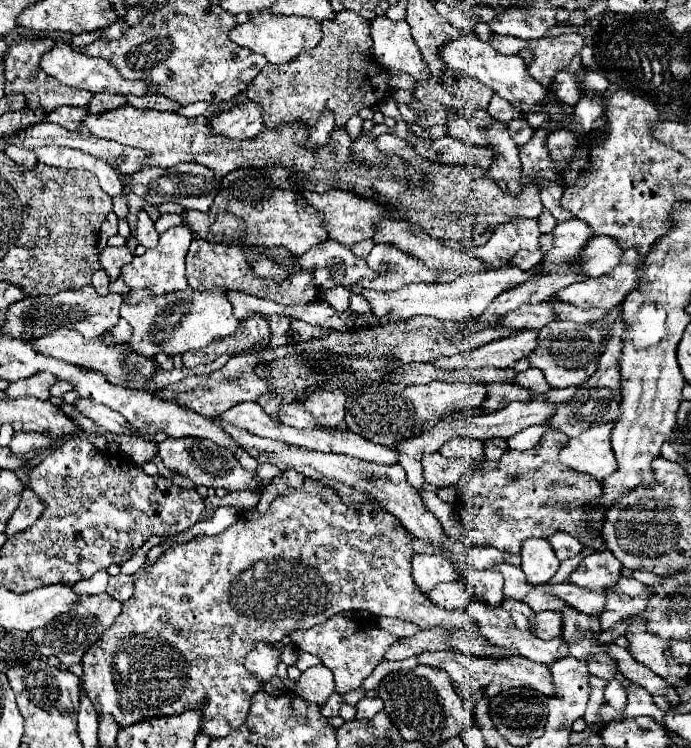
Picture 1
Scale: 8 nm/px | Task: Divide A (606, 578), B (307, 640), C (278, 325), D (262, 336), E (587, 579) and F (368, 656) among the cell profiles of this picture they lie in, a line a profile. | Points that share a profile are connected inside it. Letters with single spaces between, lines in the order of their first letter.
A E
B F
C
D

